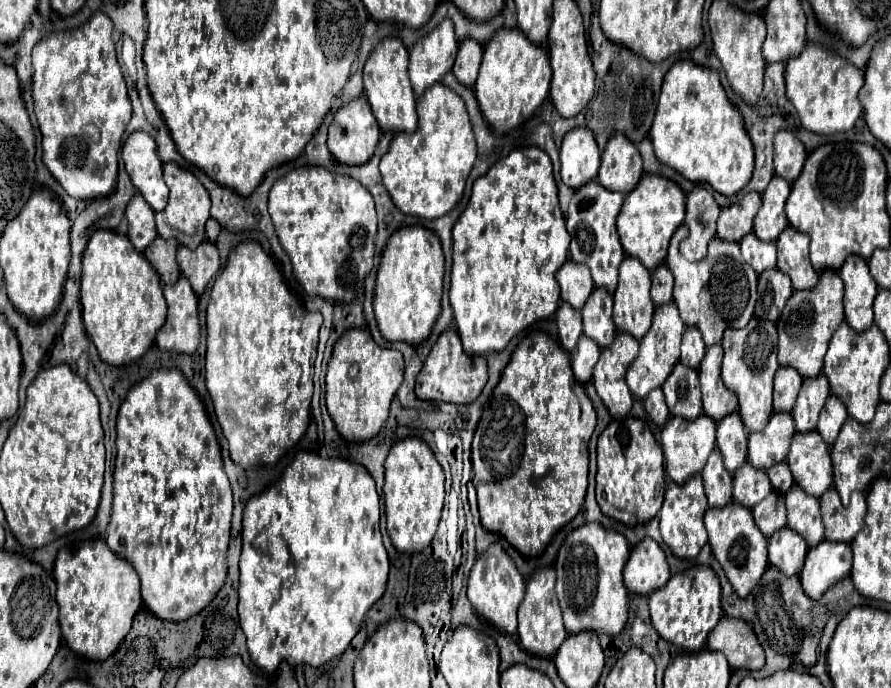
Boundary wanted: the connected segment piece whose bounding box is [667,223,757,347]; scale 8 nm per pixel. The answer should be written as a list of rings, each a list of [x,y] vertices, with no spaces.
[[[679,225],[679,229],[673,233],[671,243],[669,243],[669,253],[667,253],[667,265],[671,267],[673,275],[675,275],[675,289],[673,289],[673,301],[681,311],[681,319],[685,321],[685,325],[693,325],[703,333],[703,341],[707,347],[715,345],[721,341],[725,329],[729,327],[745,327],[749,323],[749,319],[753,317],[753,305],[755,305],[755,283],[757,283],[757,273],[755,269],[741,257],[739,251],[739,243],[733,241],[721,241],[721,239],[713,239],[715,243],[719,243],[715,247],[715,251],[711,249],[711,257],[719,259],[719,261],[703,261],[699,265],[687,263],[681,259],[679,255],[679,243],[681,239],[687,237],[687,225]]]

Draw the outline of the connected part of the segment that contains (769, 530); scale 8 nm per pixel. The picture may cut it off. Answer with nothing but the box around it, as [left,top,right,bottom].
[751,491,787,537]

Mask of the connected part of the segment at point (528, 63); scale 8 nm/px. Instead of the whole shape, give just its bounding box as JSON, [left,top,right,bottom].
[475,27,551,131]

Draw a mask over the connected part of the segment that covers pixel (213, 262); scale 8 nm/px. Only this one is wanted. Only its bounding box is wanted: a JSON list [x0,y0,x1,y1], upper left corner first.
[177,241,219,295]

